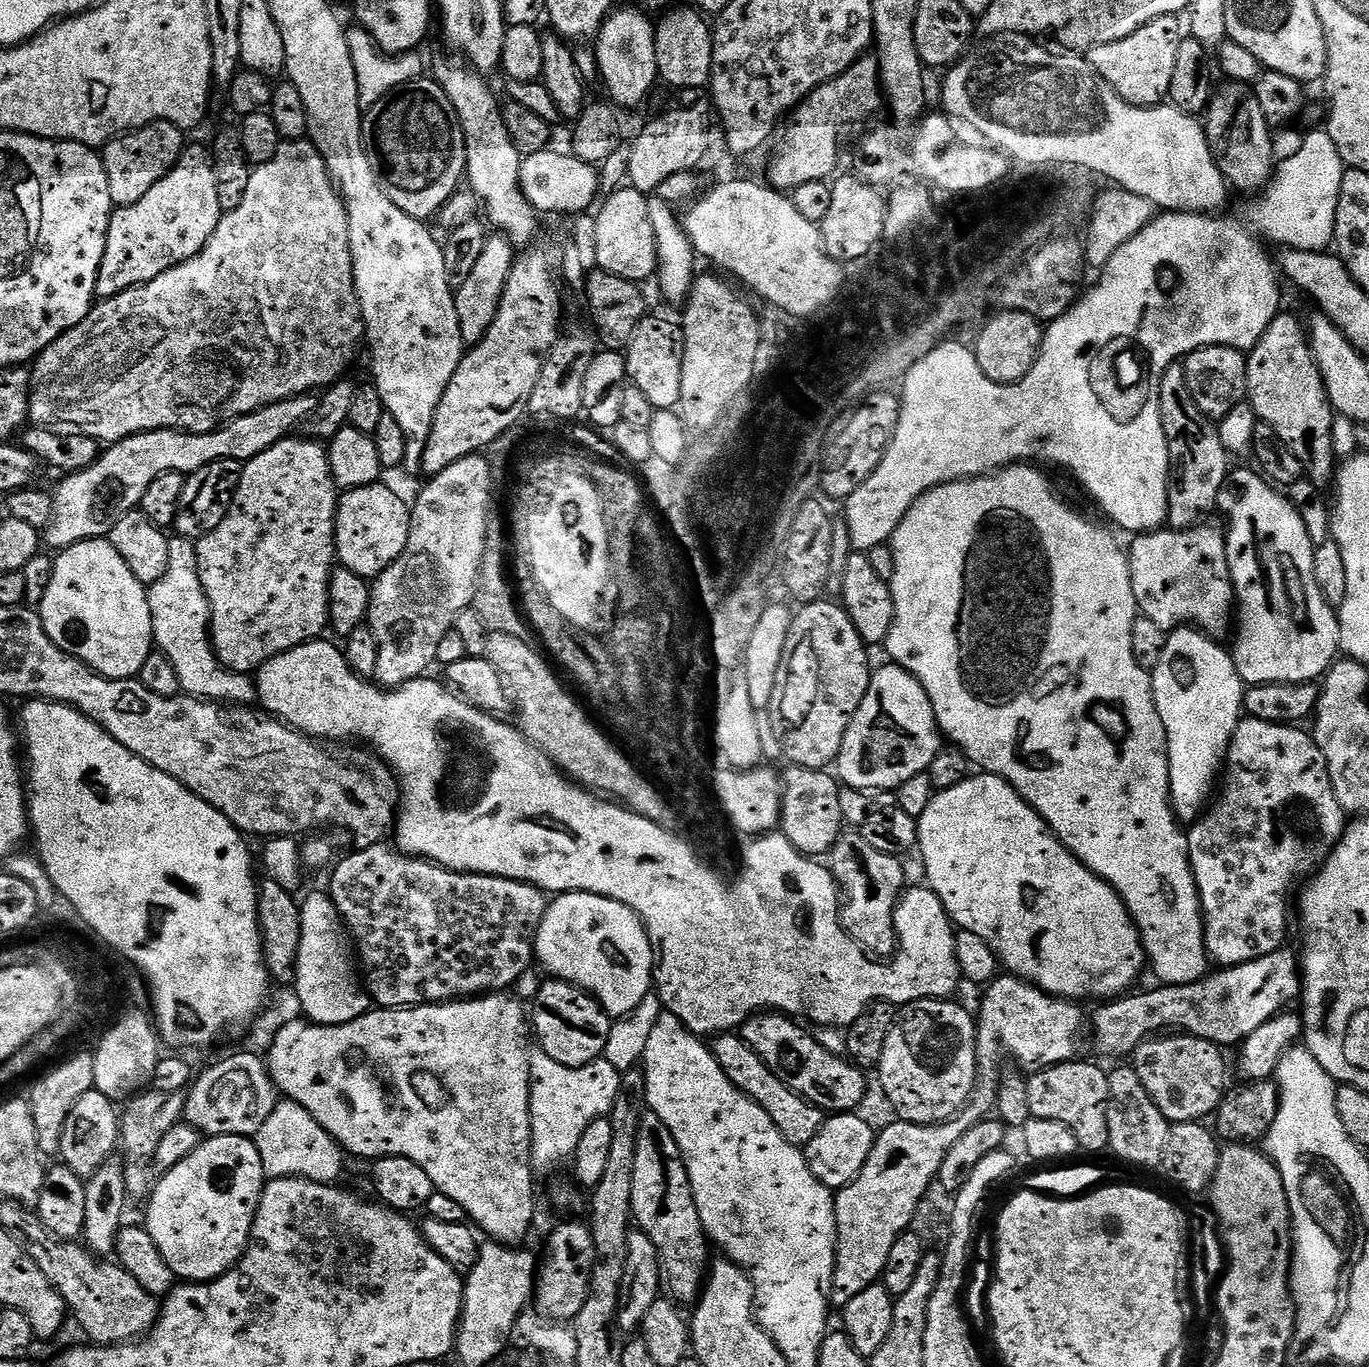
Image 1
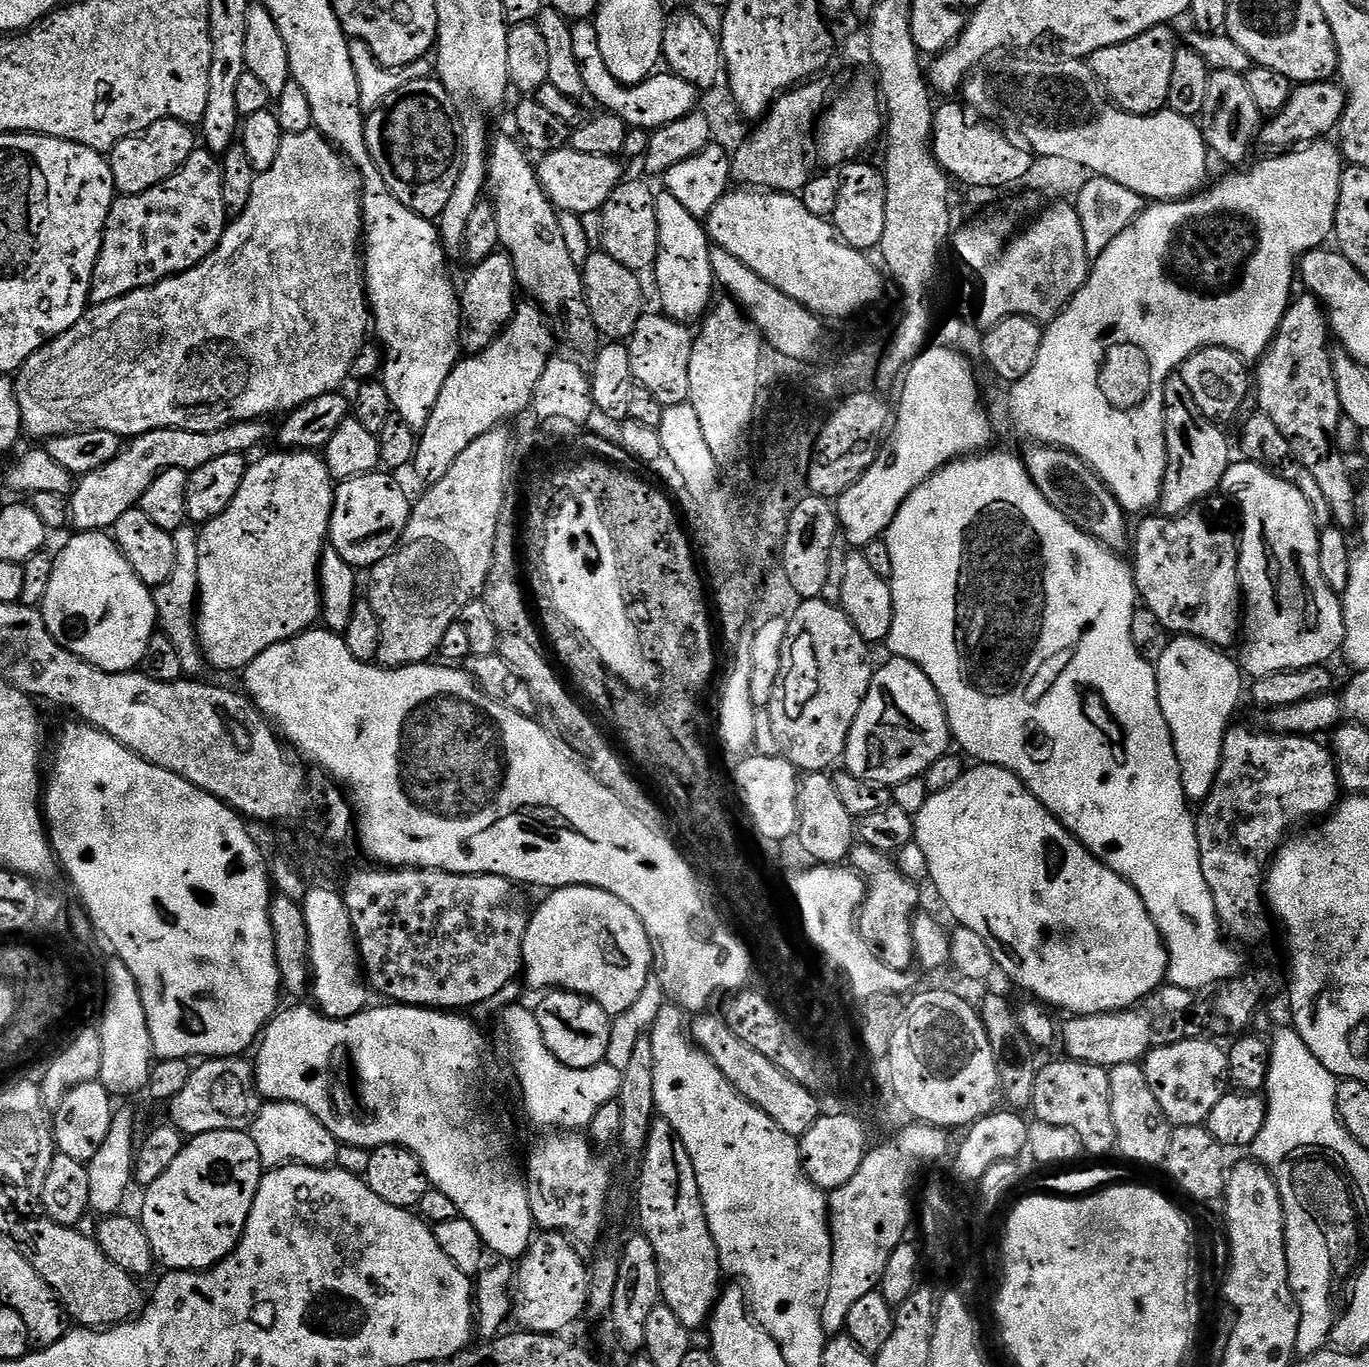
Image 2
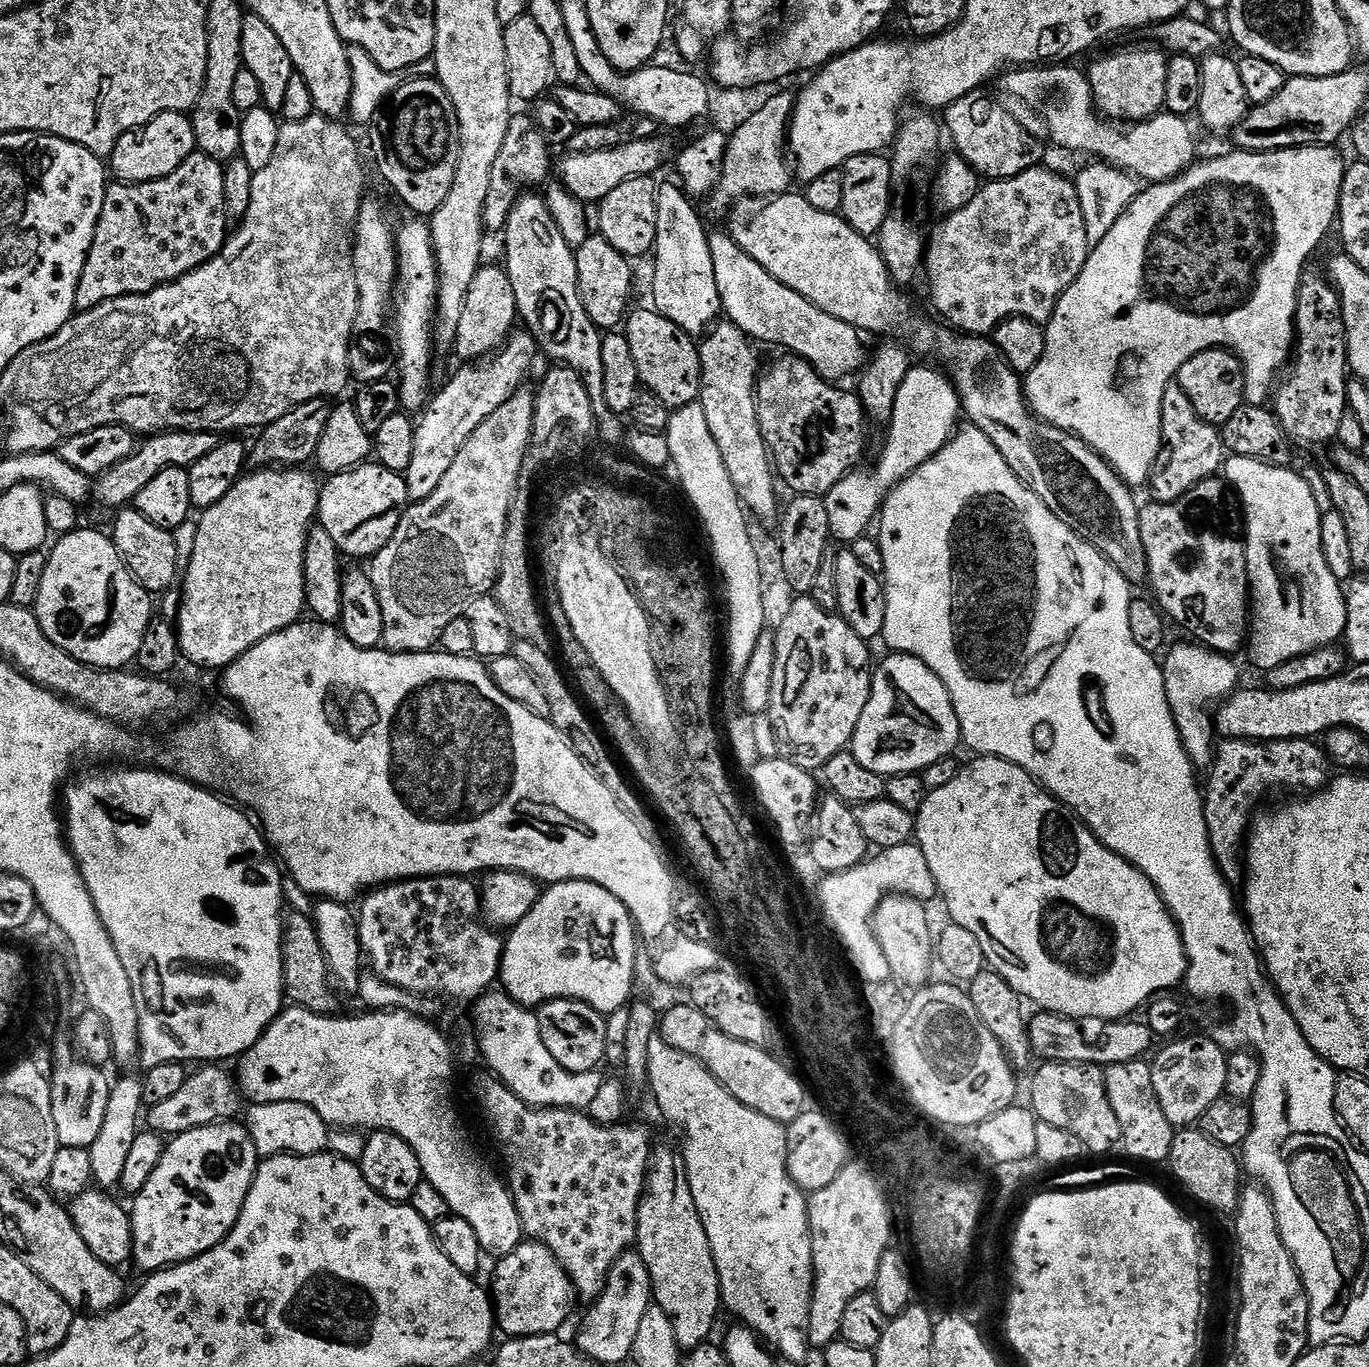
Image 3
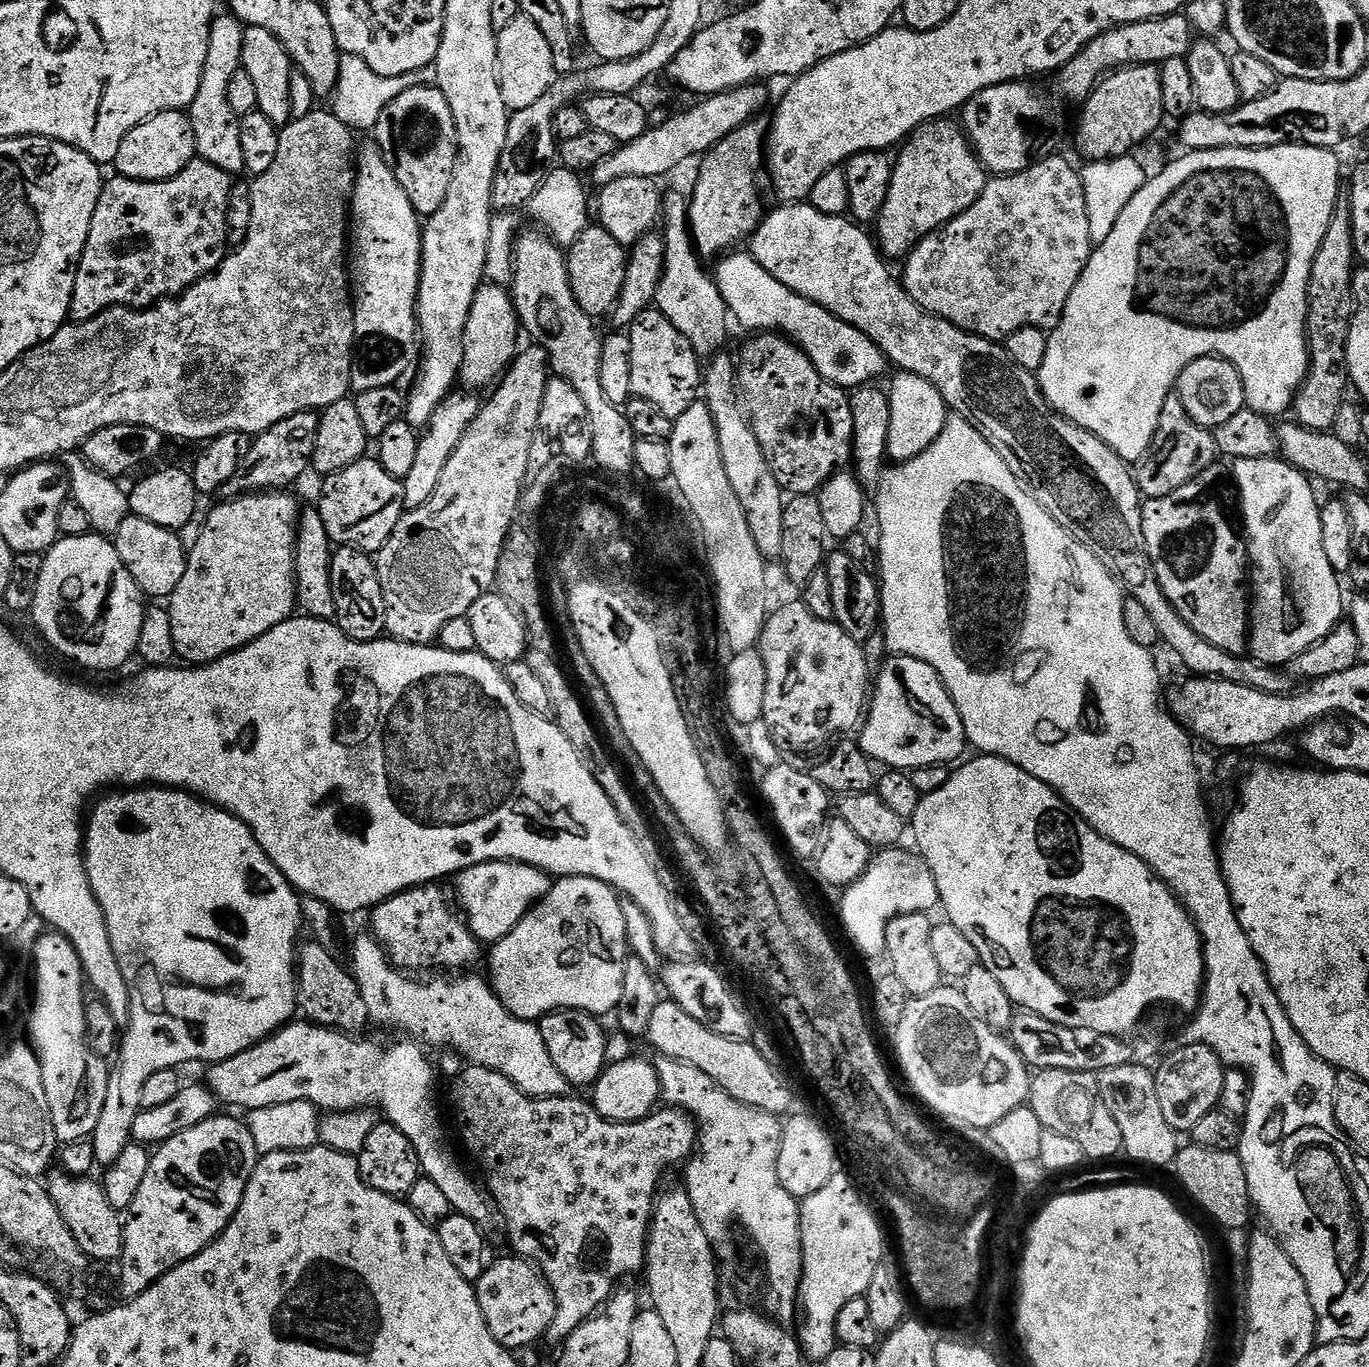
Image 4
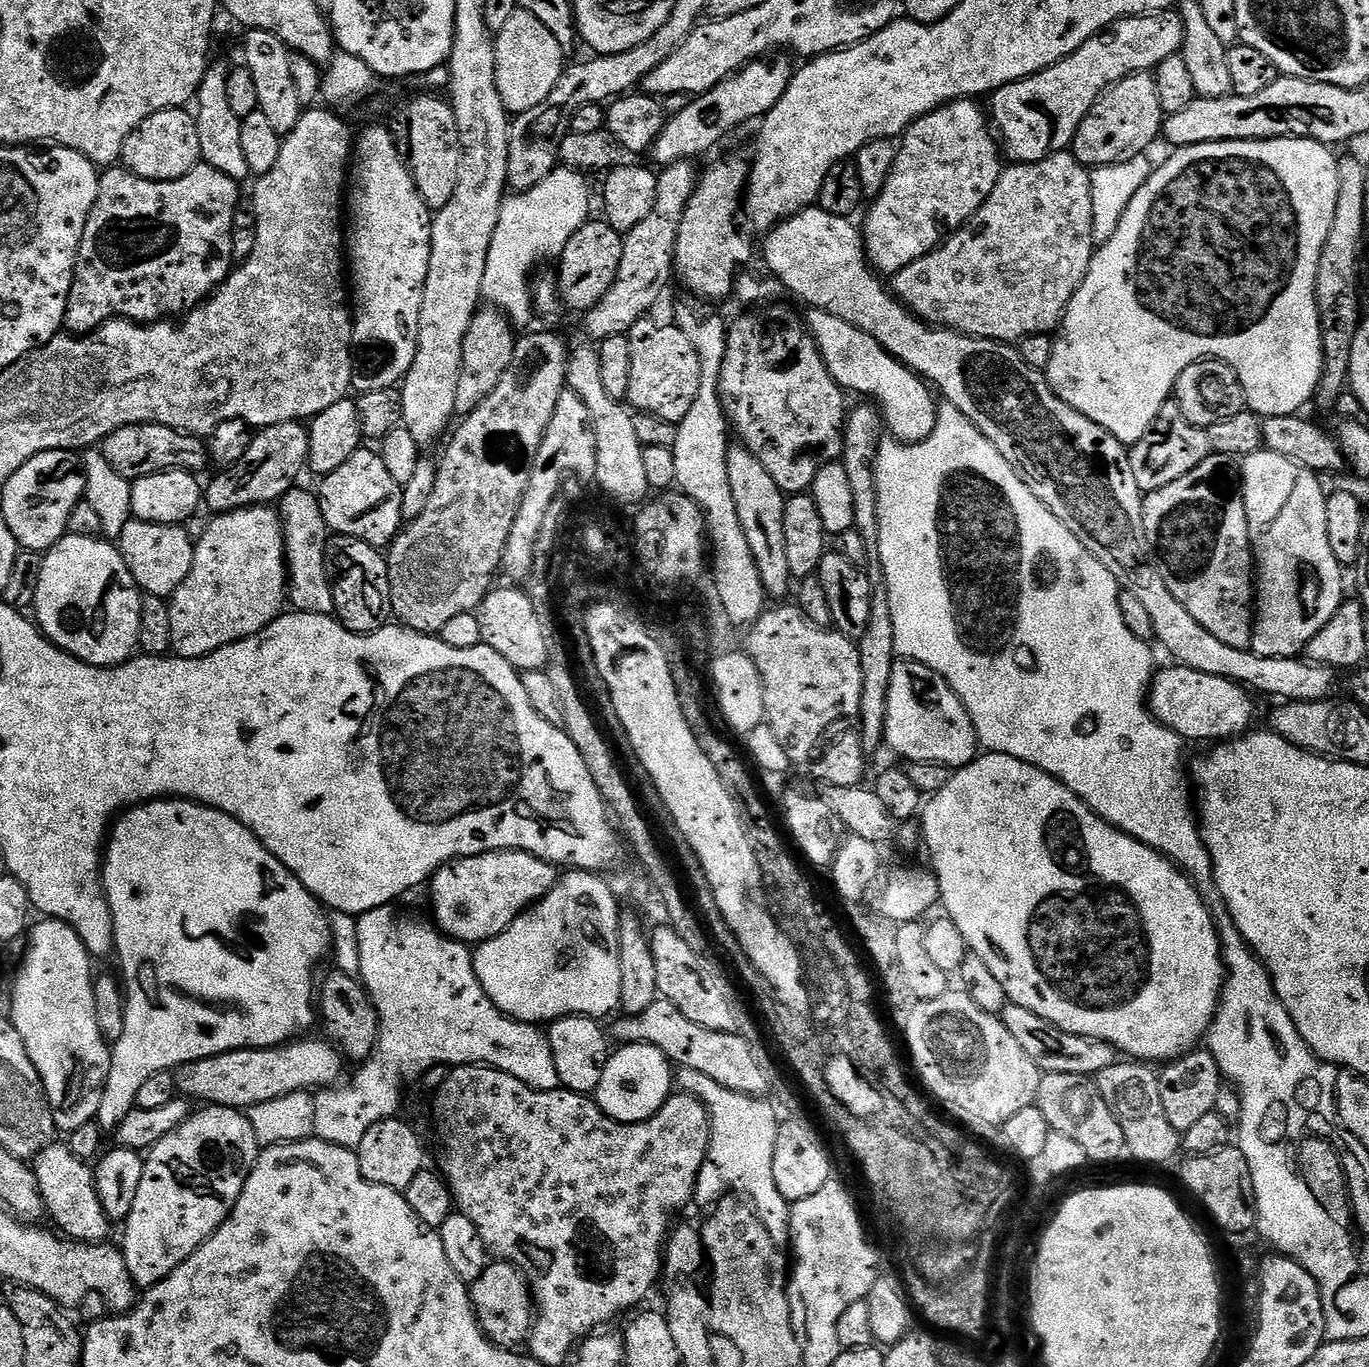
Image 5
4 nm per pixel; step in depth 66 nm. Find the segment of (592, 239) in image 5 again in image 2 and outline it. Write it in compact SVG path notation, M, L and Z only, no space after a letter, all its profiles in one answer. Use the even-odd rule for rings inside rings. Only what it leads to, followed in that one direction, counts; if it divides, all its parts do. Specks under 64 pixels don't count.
M592 250L582 261L582 275L584 278L584 297L586 298L586 306L590 310L590 318L594 322L597 333L601 337L607 338L612 342L624 342L632 335L634 326L638 326L641 316L645 315L644 308L644 288L640 285L641 277L637 273L631 272L626 266L622 266L622 262L614 262L614 258L610 258L610 254L606 254L603 250Z

